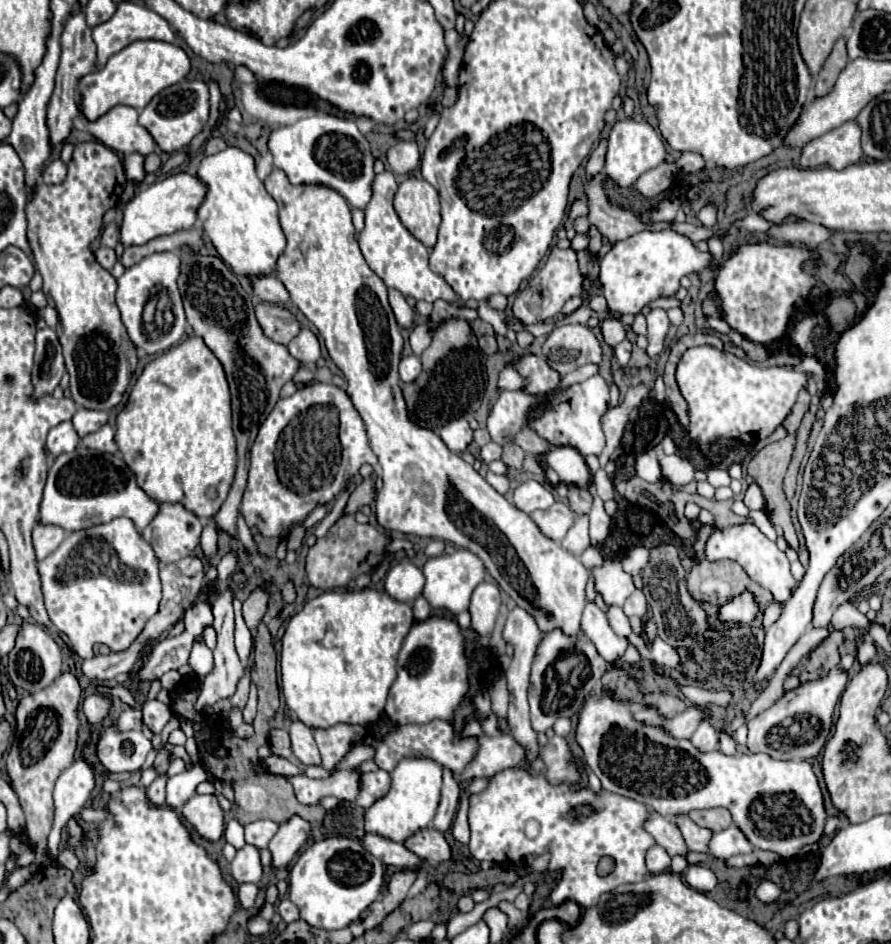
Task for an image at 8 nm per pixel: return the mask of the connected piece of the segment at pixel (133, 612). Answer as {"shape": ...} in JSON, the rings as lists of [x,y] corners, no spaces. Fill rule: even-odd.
{"shape":[[[126,517],[112,519],[110,523],[74,531],[64,537],[60,547],[38,563],[44,603],[54,627],[68,635],[70,645],[82,659],[94,656],[94,643],[104,643],[112,651],[124,651],[132,645],[146,621],[158,611],[162,599],[162,585],[158,577],[158,559],[152,547],[140,537],[140,531]]]}

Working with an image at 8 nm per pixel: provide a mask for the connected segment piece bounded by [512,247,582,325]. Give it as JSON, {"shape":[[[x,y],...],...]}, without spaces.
{"shape":[[[554,247],[548,255],[548,261],[544,263],[544,267],[530,279],[528,287],[524,291],[518,293],[516,301],[514,301],[514,317],[518,317],[520,321],[532,325],[532,323],[540,323],[546,321],[550,317],[556,317],[562,309],[562,305],[570,299],[582,295],[582,273],[578,267],[578,257],[572,249],[558,249]]]}

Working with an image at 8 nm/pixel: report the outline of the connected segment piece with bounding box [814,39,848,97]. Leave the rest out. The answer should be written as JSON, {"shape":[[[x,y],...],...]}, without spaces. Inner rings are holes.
{"shape":[[[838,39],[830,57],[826,59],[820,75],[818,75],[818,83],[814,87],[814,97],[822,97],[822,95],[828,95],[840,75],[840,71],[846,67],[848,63],[848,53],[846,53],[846,41],[844,39]]]}

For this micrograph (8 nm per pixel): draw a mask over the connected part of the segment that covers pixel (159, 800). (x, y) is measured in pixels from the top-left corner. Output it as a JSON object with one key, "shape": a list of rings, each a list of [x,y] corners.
{"shape":[[[158,775],[156,779],[154,779],[154,783],[146,789],[146,793],[148,793],[148,799],[150,799],[150,803],[154,803],[156,807],[162,807],[164,805],[164,787],[166,787],[166,779],[168,779],[168,775]]]}

